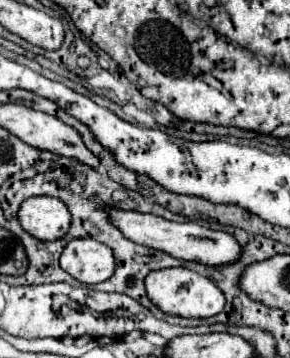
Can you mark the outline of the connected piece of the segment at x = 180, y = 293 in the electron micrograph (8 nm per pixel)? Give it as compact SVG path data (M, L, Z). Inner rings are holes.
M165 268L165 270L153 270L145 278L145 290L149 300L163 310L165 314L173 316L185 316L185 318L209 318L223 310L225 296L223 292L205 276L187 270L187 268Z

